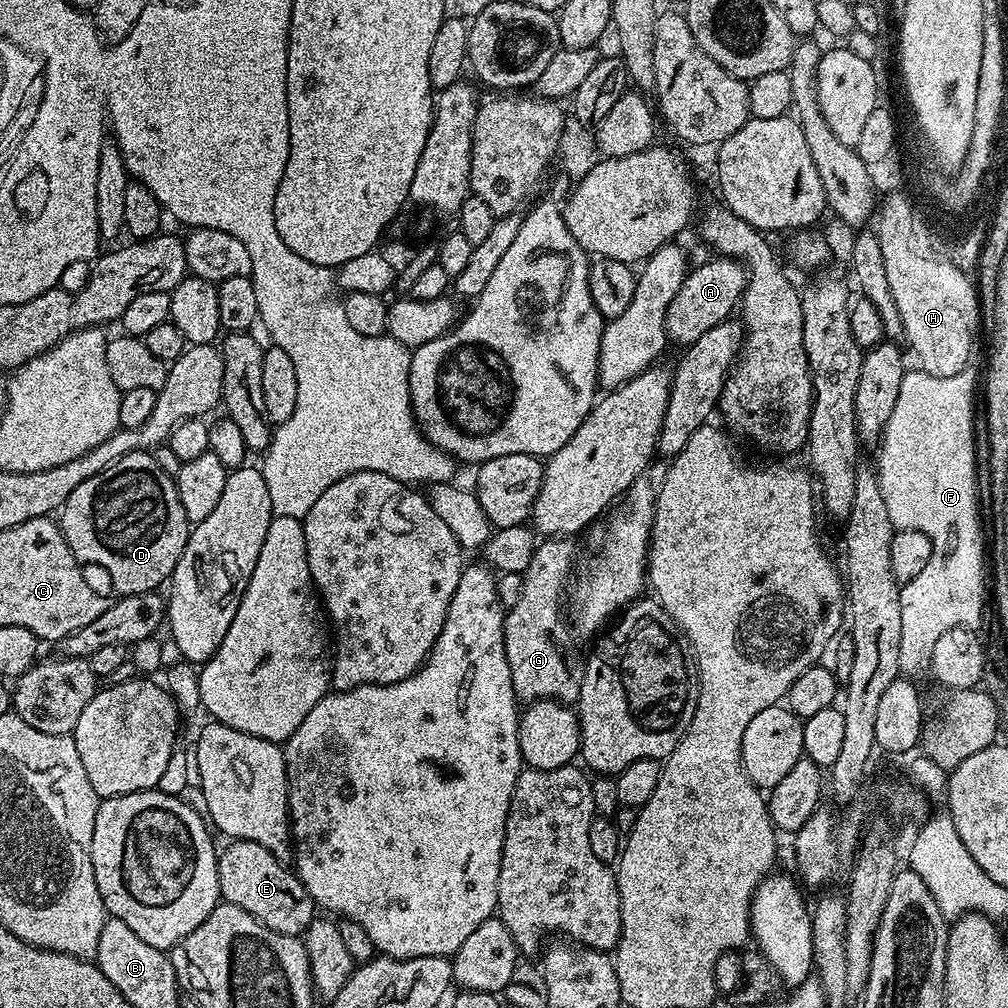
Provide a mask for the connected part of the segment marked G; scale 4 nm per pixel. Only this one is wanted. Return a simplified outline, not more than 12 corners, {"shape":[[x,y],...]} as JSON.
{"shape":[[544,538],[504,617],[517,701],[580,699],[584,664],[556,641],[572,542]]}

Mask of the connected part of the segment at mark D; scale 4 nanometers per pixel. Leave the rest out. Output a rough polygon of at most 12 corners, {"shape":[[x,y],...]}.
{"shape":[[148,450],[70,494],[58,523],[120,596],[167,585],[190,531]]}

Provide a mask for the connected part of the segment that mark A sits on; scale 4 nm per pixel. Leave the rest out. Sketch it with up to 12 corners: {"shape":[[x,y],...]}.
{"shape":[[712,258],[670,302],[667,339],[687,346],[737,311],[748,269]]}

